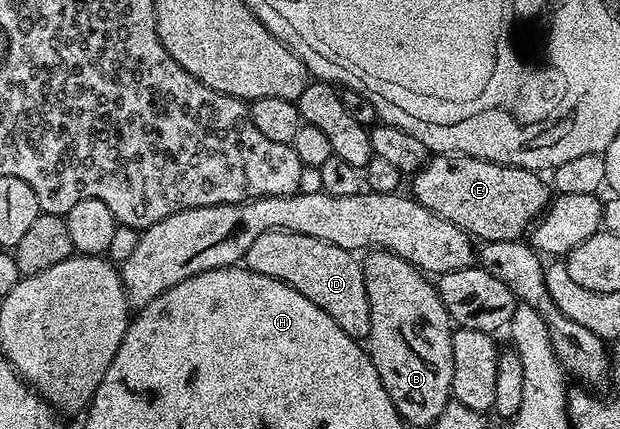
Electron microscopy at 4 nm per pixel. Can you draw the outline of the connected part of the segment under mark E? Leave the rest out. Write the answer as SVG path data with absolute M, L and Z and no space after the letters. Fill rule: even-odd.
M435 155L410 178L409 193L417 203L421 203L421 207L429 207L429 211L433 211L441 219L449 219L449 223L461 227L466 233L471 234L472 238L478 239L480 242L518 241L543 216L547 206L553 200L553 193L548 182L544 178L543 182L539 177L542 176L533 169L498 165L476 157Z

